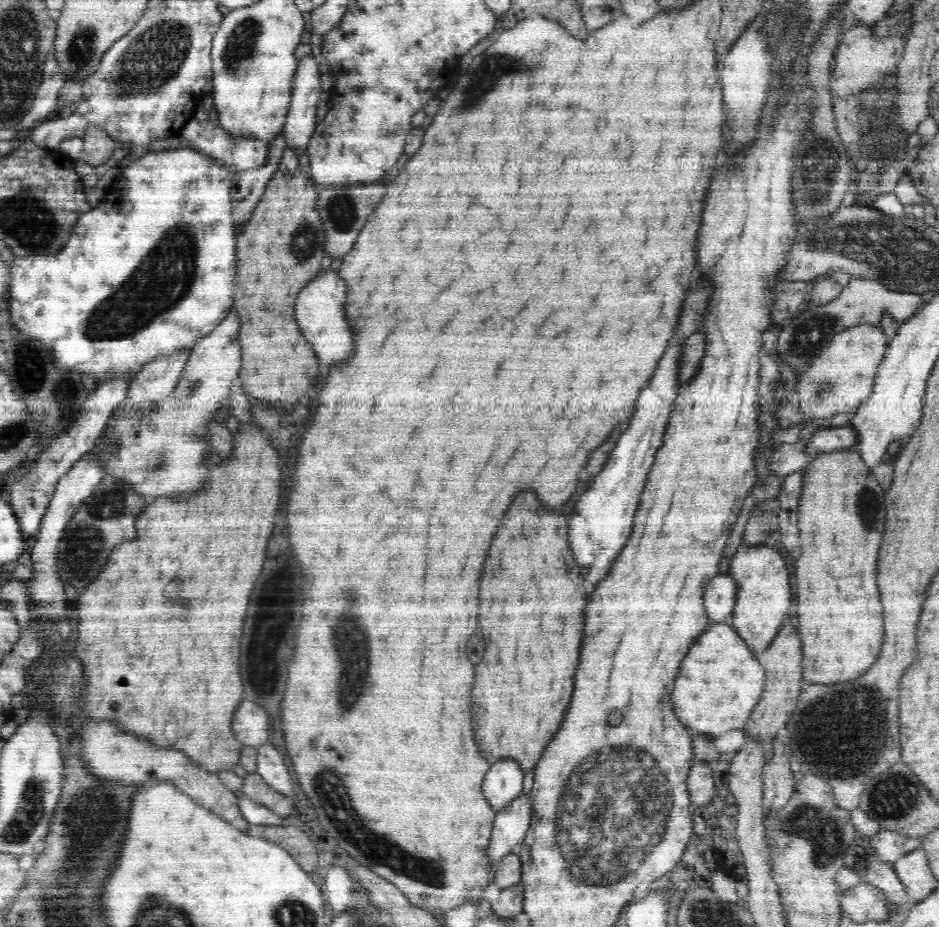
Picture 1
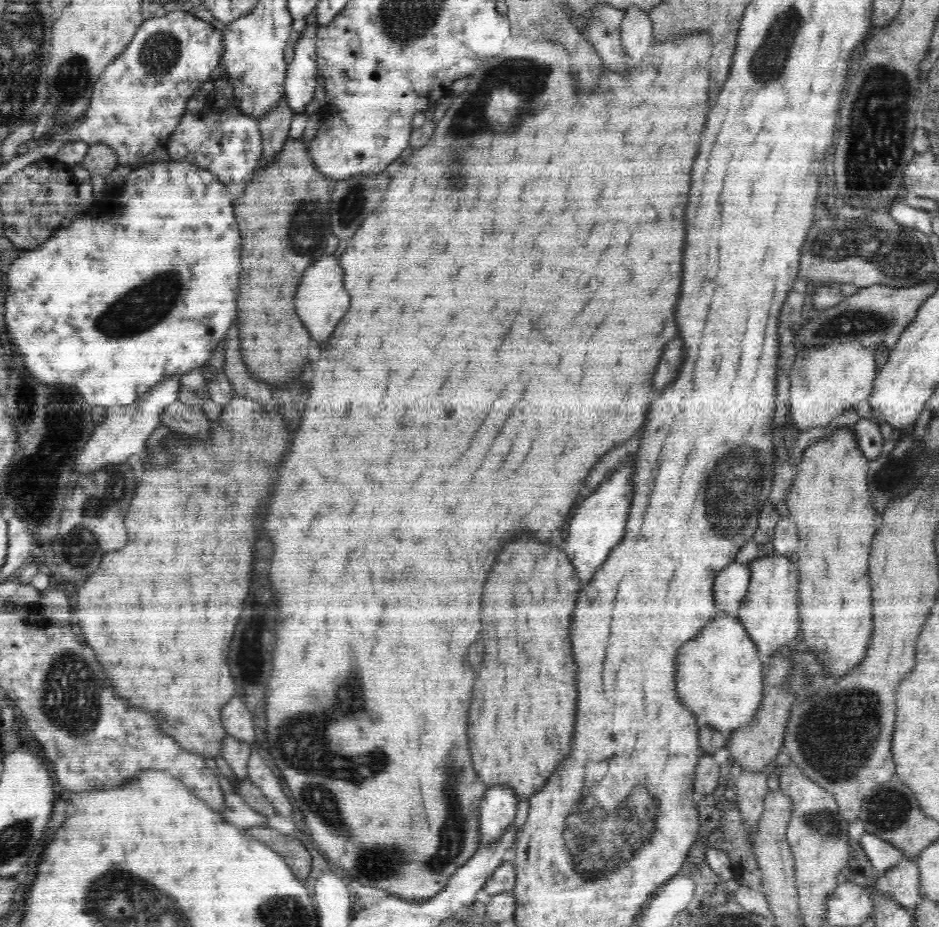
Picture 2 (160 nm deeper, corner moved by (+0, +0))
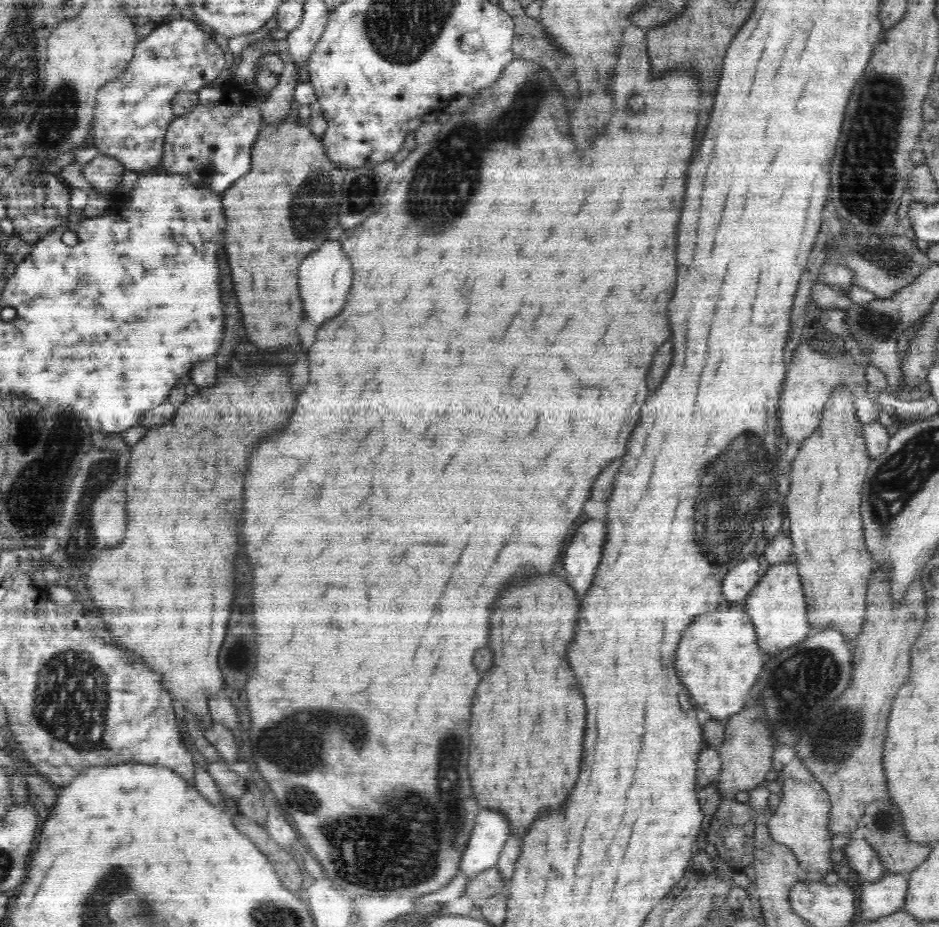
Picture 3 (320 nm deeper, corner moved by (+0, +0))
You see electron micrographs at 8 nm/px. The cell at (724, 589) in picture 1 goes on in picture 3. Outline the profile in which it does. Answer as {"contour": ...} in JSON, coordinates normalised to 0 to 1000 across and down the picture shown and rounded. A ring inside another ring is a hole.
{"contour":[[[801,598],[775,616],[769,632],[771,650],[788,652],[797,646],[810,626],[807,601],[806,598]]]}

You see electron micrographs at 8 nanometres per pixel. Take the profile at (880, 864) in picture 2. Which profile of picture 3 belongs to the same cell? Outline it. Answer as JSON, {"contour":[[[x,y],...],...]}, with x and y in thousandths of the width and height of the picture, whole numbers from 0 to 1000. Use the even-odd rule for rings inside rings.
{"contour":[[[911,902],[898,915],[903,935],[915,943],[920,953],[929,953],[944,943],[935,922],[922,905]]]}

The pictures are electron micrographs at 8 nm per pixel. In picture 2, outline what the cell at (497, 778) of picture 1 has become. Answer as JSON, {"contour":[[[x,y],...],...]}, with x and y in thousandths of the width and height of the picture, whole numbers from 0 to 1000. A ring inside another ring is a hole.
{"contour":[[[524,848],[510,869],[510,913],[530,906],[545,892],[552,863],[543,850]]]}

